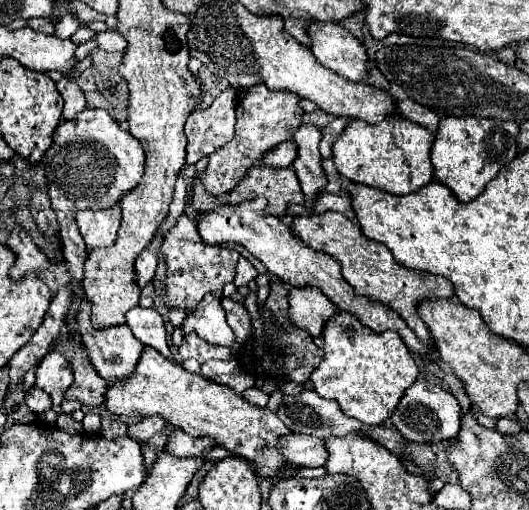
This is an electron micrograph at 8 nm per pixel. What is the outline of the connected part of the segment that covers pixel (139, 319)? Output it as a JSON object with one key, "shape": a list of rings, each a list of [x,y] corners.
{"shape":[[[133,307],[129,313],[127,313],[127,325],[129,329],[133,331],[133,335],[153,347],[155,351],[159,351],[163,357],[173,359],[169,347],[167,347],[167,339],[165,339],[165,325],[163,325],[163,319],[161,315],[155,311],[155,309],[143,309],[143,307]]]}

